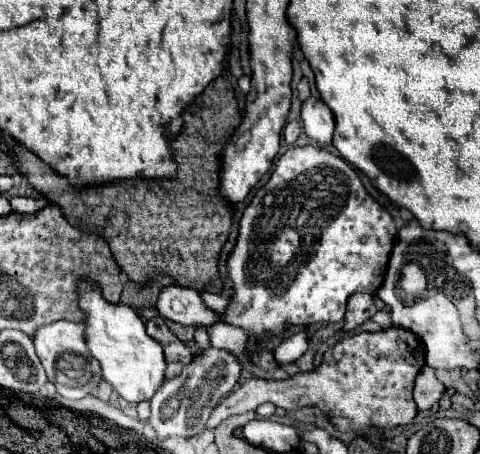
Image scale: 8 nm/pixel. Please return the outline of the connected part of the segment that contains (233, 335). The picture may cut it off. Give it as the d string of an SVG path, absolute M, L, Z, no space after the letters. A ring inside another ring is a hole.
M219 321L208 330L208 336L212 347L231 351L241 362L243 369L247 368L248 371L254 373L257 377L272 380L289 378L289 375L282 368L266 372L250 363L248 356L246 357L245 354L244 344L248 335L244 329Z

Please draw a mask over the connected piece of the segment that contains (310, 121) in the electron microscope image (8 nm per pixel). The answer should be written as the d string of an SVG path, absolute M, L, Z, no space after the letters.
M307 98L301 106L301 118L303 118L305 132L311 140L319 144L331 144L333 130L335 130L335 118L323 100Z

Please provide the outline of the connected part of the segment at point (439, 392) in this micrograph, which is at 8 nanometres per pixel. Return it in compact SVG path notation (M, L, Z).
M423 366L415 380L415 402L419 410L429 410L433 404L439 402L439 398L445 394L445 386L435 378L435 370L429 366Z

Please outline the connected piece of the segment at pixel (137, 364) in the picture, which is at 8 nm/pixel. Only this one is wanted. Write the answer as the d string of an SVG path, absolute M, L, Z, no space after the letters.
M79 280L79 302L85 310L85 334L87 334L87 346L89 352L101 362L103 378L113 384L113 388L131 404L139 404L143 400L151 400L153 394L163 386L165 382L165 356L163 348L149 338L145 332L143 322L139 320L137 312L129 306L113 306L105 302L101 296L101 290L97 284Z

